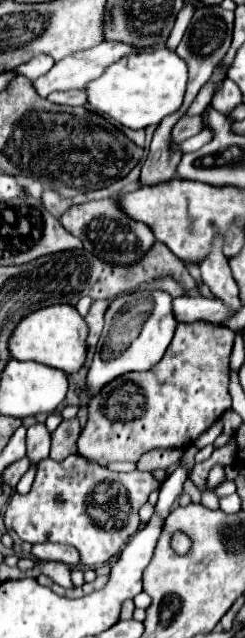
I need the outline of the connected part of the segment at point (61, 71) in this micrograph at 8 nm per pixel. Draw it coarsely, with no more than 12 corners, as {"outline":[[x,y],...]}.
{"outline":[[103,41],[57,61],[33,83],[41,97],[83,89],[125,55],[155,51]]}

